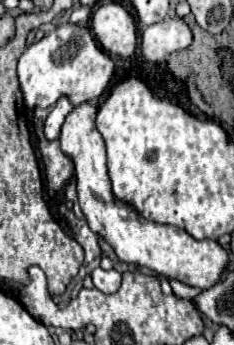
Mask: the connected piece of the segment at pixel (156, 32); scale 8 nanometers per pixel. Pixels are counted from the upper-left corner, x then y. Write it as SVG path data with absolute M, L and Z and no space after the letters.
M171 18L157 22L143 30L141 46L147 62L163 62L171 52L189 48L193 36L183 18Z

